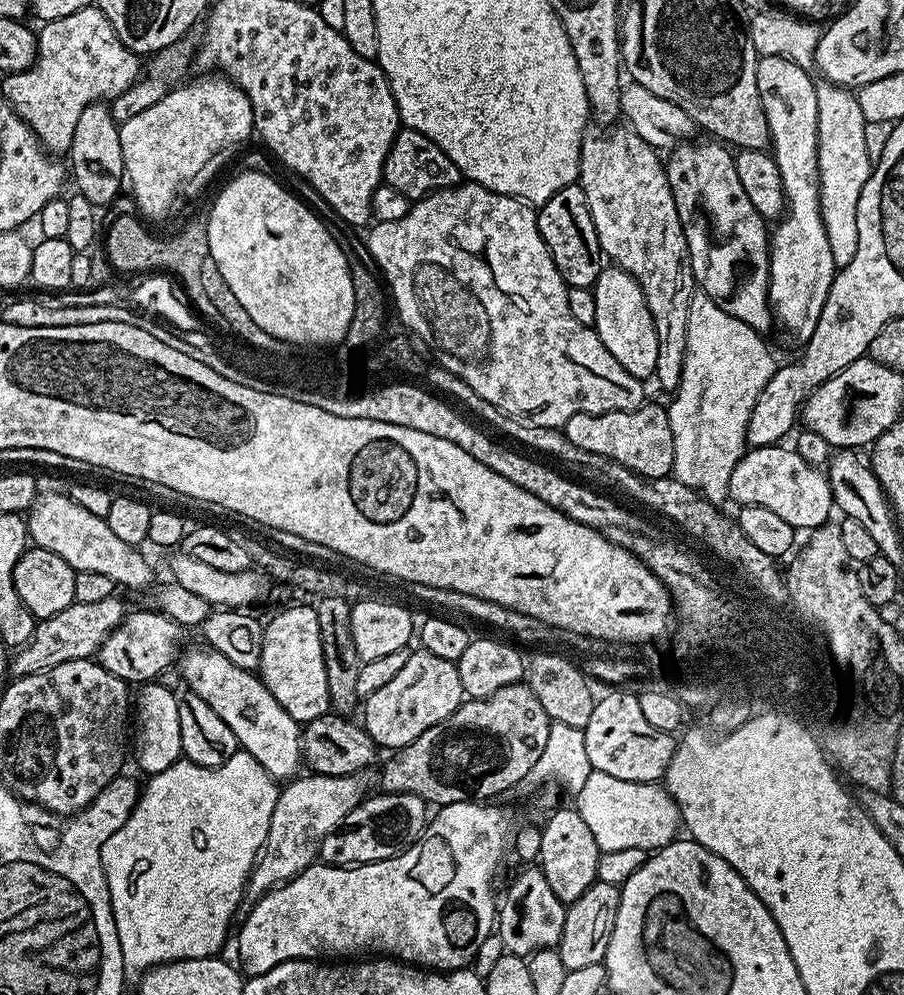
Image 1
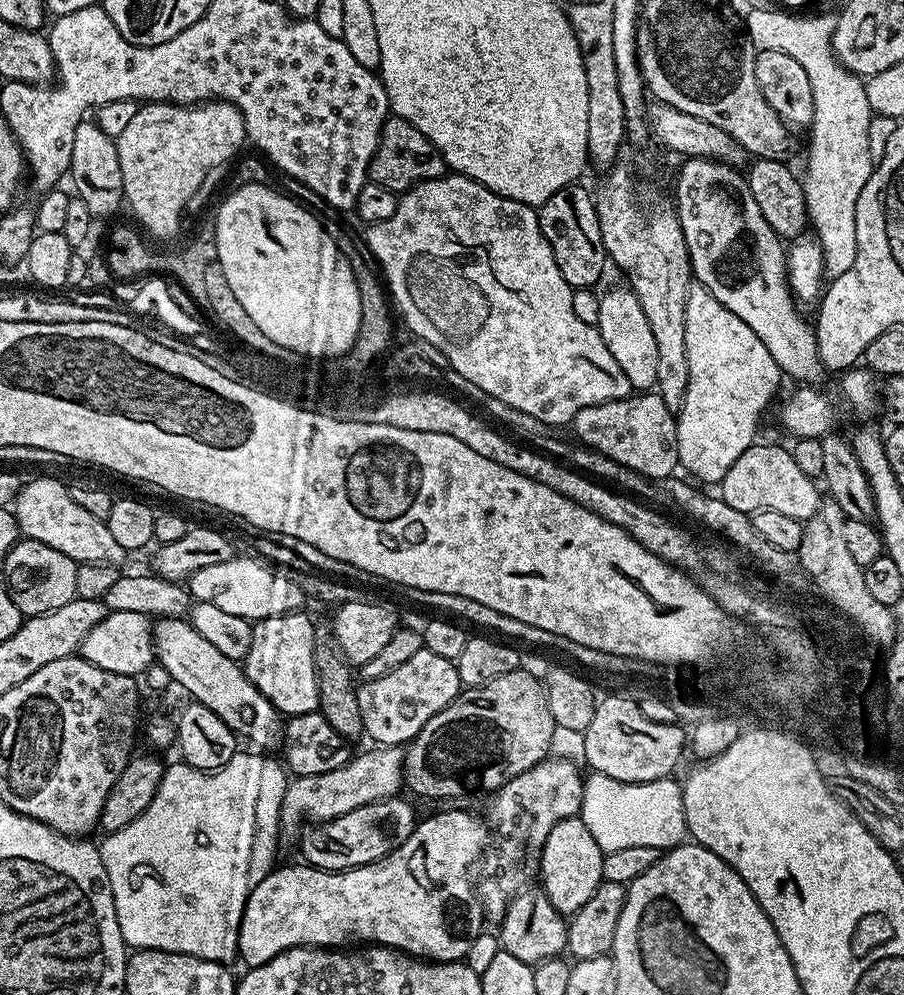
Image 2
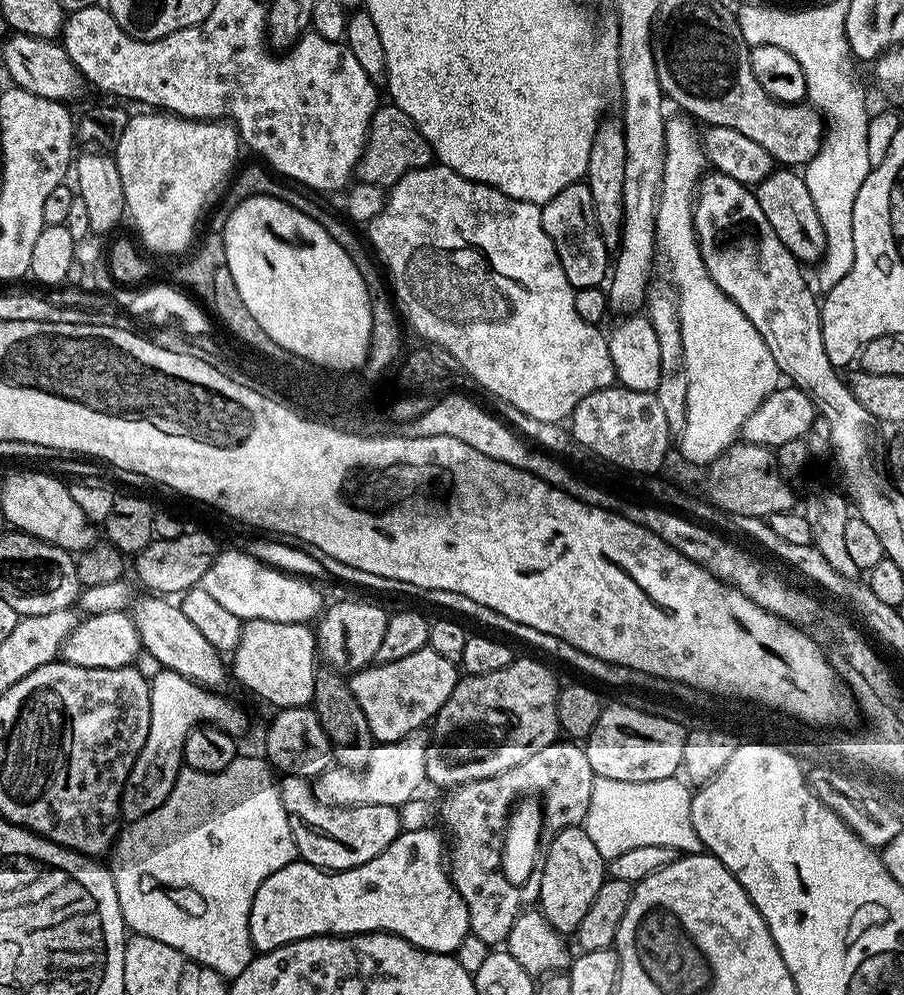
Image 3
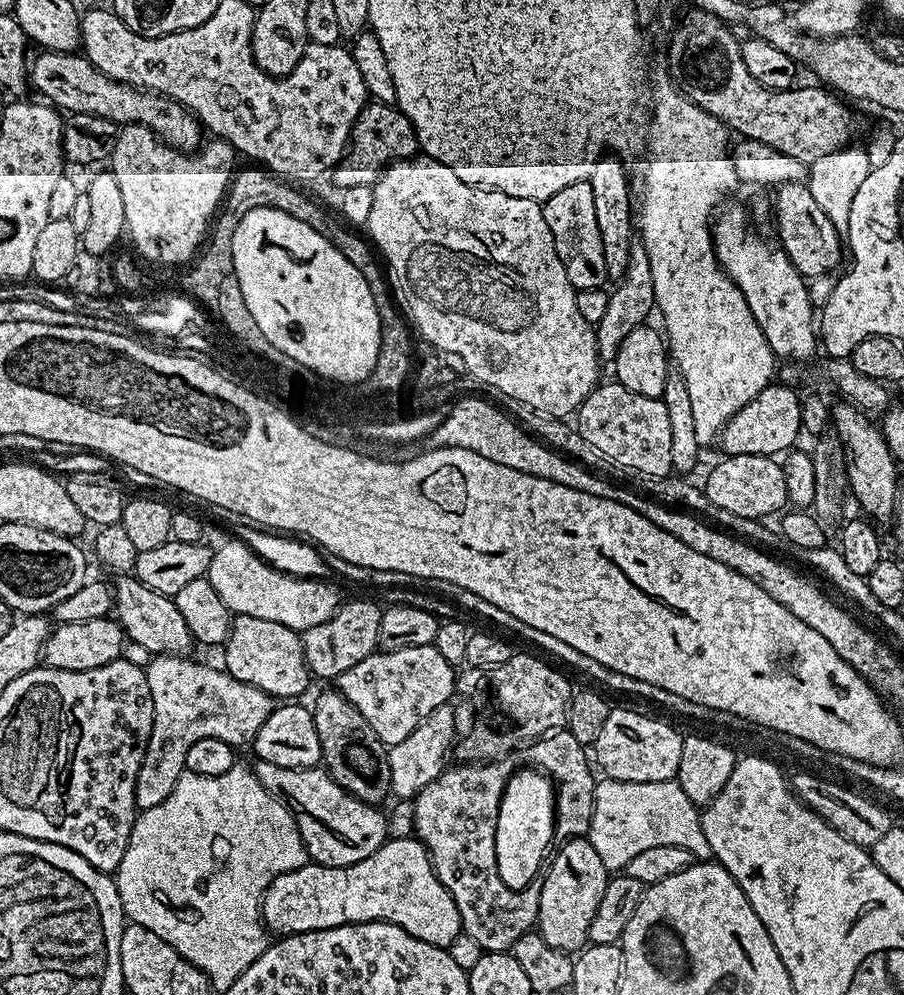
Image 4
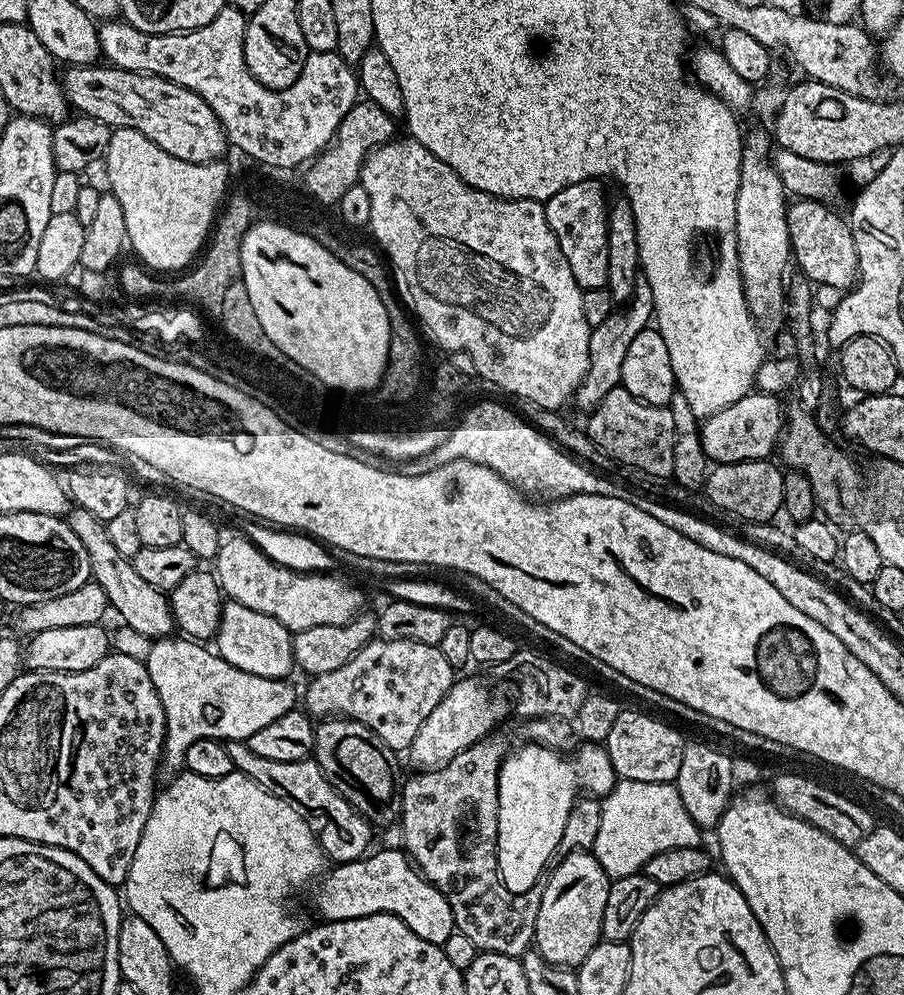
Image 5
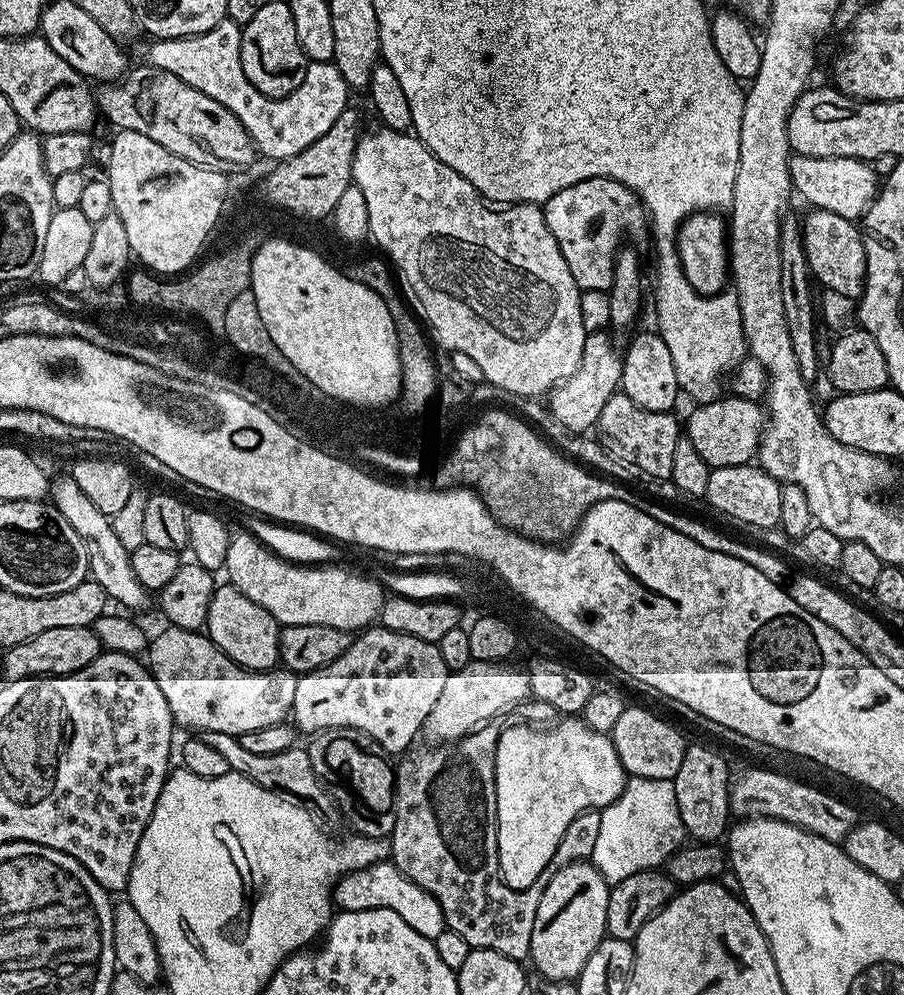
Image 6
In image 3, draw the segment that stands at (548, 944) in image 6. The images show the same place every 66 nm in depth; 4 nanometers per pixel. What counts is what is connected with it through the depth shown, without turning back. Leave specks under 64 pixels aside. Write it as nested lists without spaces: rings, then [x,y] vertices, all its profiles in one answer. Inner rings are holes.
[[[584,826],[567,828],[547,841],[542,867],[539,911],[561,934],[575,933],[586,910],[590,910],[590,902],[594,902],[594,894],[598,894],[606,879],[606,861],[602,854],[598,854],[598,846],[594,846],[591,831]]]

